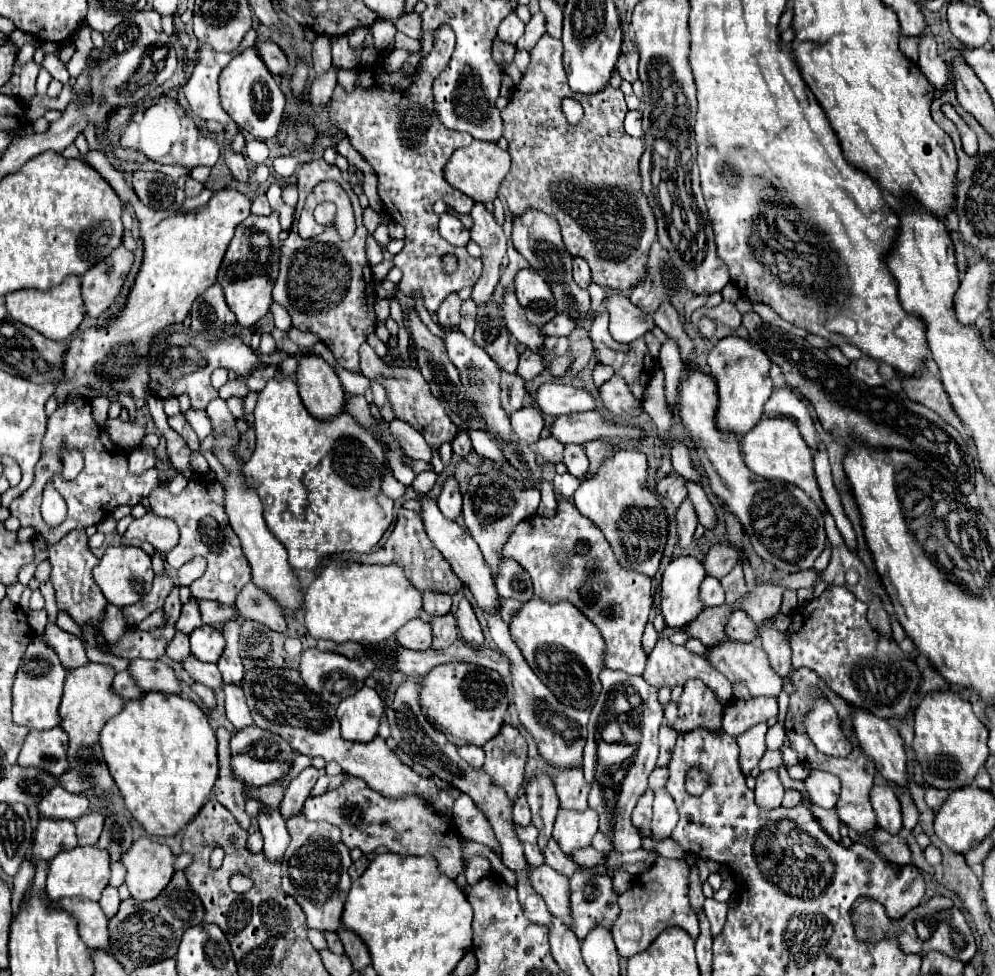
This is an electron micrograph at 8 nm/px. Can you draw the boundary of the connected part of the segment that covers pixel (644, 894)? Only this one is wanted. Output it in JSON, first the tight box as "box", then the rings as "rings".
{"box":[611,856,699,958],"rings":[[[657,856],[655,864],[635,878],[631,888],[619,896],[621,914],[611,929],[619,956],[631,958],[633,954],[647,950],[653,938],[657,938],[667,926],[681,926],[693,940],[697,940],[699,924],[687,898],[687,886],[689,866],[683,860],[669,860],[663,856]]]}

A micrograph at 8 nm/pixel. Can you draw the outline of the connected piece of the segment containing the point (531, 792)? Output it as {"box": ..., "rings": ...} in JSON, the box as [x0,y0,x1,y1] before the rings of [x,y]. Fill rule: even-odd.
{"box":[525,772,559,850],"rings":[[[537,772],[527,780],[525,796],[529,800],[533,826],[539,830],[539,848],[543,850],[547,840],[551,838],[551,830],[559,810],[559,800],[553,788],[553,780],[547,774]]]}

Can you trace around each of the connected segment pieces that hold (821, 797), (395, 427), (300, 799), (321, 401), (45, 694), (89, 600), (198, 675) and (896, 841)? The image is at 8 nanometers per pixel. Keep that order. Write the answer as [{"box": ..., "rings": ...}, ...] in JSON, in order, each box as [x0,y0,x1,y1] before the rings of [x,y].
[{"box":[805,770,841,808],"rings":[[[813,770],[811,776],[805,780],[805,786],[817,806],[835,808],[837,796],[841,794],[841,782],[837,780],[837,776],[823,770]]]},{"box":[391,420,433,462],"rings":[[[393,420],[391,422],[391,432],[397,436],[397,440],[401,442],[401,446],[405,448],[405,454],[413,460],[425,460],[429,462],[433,458],[433,452],[429,448],[429,444],[425,442],[425,438],[413,430],[407,422],[403,420]]]},{"box":[281,766,319,818],"rings":[[[309,766],[309,768],[305,768],[303,772],[299,772],[299,774],[291,780],[291,784],[289,784],[289,788],[287,788],[287,794],[285,794],[283,802],[281,802],[281,812],[283,812],[285,818],[301,810],[301,804],[307,800],[309,790],[311,790],[313,784],[317,782],[317,778],[319,778],[317,768]]]},{"box":[295,350,343,418],"rings":[[[309,350],[297,364],[295,382],[305,408],[315,418],[333,418],[343,408],[343,388],[335,370],[313,350]]]},{"box":[13,638,67,730],"rings":[[[33,638],[19,664],[19,672],[13,684],[13,722],[27,726],[29,730],[51,730],[59,726],[59,704],[63,696],[65,676],[67,672],[61,668],[61,660],[57,660],[53,648],[41,644],[39,638]]]},{"box":[49,530,107,644],"rings":[[[73,530],[67,536],[63,536],[57,544],[49,546],[49,562],[53,566],[51,582],[55,586],[57,608],[67,612],[75,620],[75,624],[79,624],[79,626],[89,624],[95,630],[97,640],[101,640],[101,644],[103,644],[105,638],[103,638],[103,632],[101,632],[101,624],[105,620],[107,600],[101,594],[101,590],[97,588],[97,584],[93,580],[93,574],[91,574],[93,566],[99,564],[99,558],[89,550],[85,530]]]},{"box":[183,656,223,690],"rings":[[[189,656],[189,660],[183,660],[183,668],[195,682],[201,682],[211,690],[223,690],[223,680],[217,664],[207,664],[197,660],[195,656]]]},{"box":[871,828,911,864],"rings":[[[875,828],[871,832],[871,838],[873,838],[873,844],[877,848],[879,854],[883,854],[889,862],[893,864],[909,864],[911,862],[911,850],[907,846],[907,840],[905,836],[893,836],[889,832],[885,832],[883,828]]]}]

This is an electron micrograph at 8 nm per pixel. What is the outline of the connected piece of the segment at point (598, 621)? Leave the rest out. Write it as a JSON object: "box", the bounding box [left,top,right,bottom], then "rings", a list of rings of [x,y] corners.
{"box":[501,502,653,674],"rings":[[[559,502],[559,510],[553,518],[531,516],[523,520],[521,524],[517,524],[517,528],[511,532],[509,540],[501,548],[501,558],[513,558],[529,572],[533,580],[535,596],[547,602],[569,600],[597,626],[597,630],[601,632],[607,644],[605,668],[623,670],[627,674],[643,674],[645,664],[647,664],[647,654],[641,646],[641,636],[643,636],[651,602],[653,602],[651,578],[621,566],[619,560],[613,556],[613,550],[609,548],[609,542],[605,540],[603,532],[595,524],[591,524],[585,516],[581,516],[571,502]]]}

